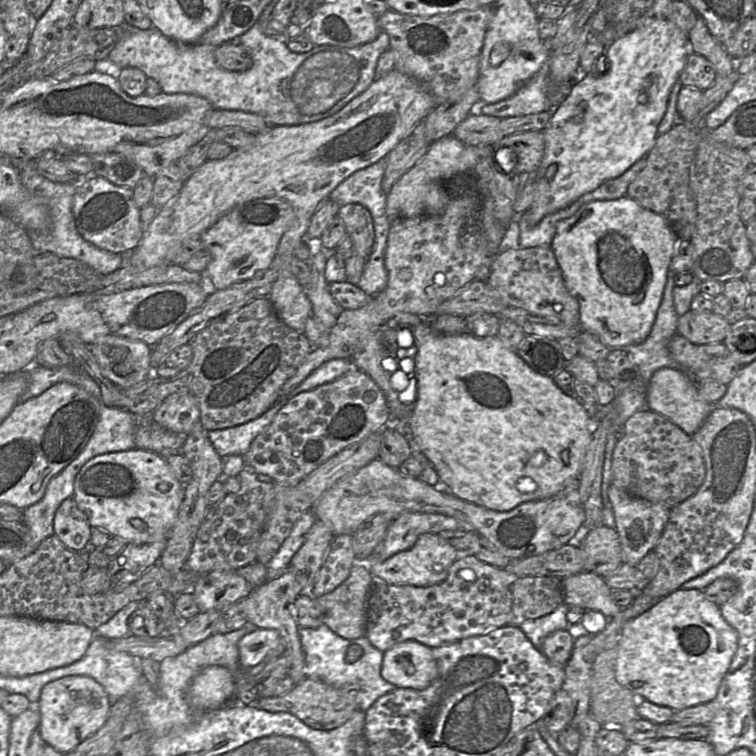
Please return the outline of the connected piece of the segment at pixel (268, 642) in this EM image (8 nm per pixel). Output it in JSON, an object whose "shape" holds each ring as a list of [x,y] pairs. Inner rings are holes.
{"shape":[[[258,628],[239,642],[239,665],[248,669],[261,663],[279,645],[280,635],[274,629]]]}

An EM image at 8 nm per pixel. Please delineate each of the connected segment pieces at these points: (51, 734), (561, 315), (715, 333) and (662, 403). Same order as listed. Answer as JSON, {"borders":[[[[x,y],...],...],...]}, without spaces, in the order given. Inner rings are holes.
{"borders":[[[[71,675],[47,683],[36,706],[41,719],[38,732],[56,751],[65,754],[93,735],[106,722],[111,708],[104,687],[90,676]]],[[[550,246],[509,248],[498,253],[490,262],[487,282],[510,307],[524,309],[533,315],[556,317],[570,327],[580,326],[579,302],[566,288],[560,267]]],[[[690,309],[678,317],[677,332],[693,344],[713,344],[724,341],[729,327],[725,318],[712,310],[697,312]]],[[[661,368],[654,372],[649,380],[646,401],[649,410],[668,418],[690,436],[698,431],[713,408],[700,396],[694,381],[672,368]]]]}

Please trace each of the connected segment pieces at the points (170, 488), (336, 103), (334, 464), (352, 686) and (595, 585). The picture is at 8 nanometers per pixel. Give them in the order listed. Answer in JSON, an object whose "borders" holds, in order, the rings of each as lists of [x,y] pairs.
{"borders":[[[[134,447],[125,451],[110,452],[97,455],[87,461],[75,477],[73,498],[75,499],[79,508],[87,515],[88,521],[92,527],[103,528],[107,530],[111,535],[124,539],[126,541],[126,544],[146,544],[158,540],[166,540],[168,538],[168,533],[170,532],[177,519],[178,511],[184,499],[184,495],[185,485],[177,479],[174,472],[167,463],[166,457],[163,457],[152,451]]],[[[258,22],[248,31],[243,33],[242,35],[235,37],[229,42],[230,44],[242,44],[246,48],[250,50],[253,64],[252,66],[244,71],[230,71],[224,68],[221,68],[215,60],[214,51],[217,46],[214,45],[208,45],[208,44],[189,44],[189,43],[183,43],[180,41],[176,41],[174,39],[171,39],[164,35],[160,30],[155,28],[154,26],[148,28],[148,29],[139,29],[137,27],[131,26],[127,23],[122,23],[118,26],[118,29],[120,29],[120,39],[115,45],[115,47],[112,49],[112,51],[108,54],[108,56],[104,60],[99,60],[96,63],[96,71],[101,73],[107,73],[115,76],[119,75],[121,69],[125,67],[135,67],[142,70],[148,78],[155,79],[160,87],[161,91],[167,94],[174,94],[174,93],[186,93],[186,94],[193,94],[200,96],[204,99],[206,99],[211,105],[212,108],[216,108],[219,110],[238,110],[243,112],[250,112],[254,114],[258,114],[262,116],[270,125],[274,126],[288,126],[288,125],[300,125],[300,124],[306,124],[310,122],[319,121],[321,119],[324,119],[326,117],[329,117],[339,110],[341,110],[348,102],[350,102],[353,98],[364,92],[375,80],[376,77],[376,66],[378,63],[379,56],[390,48],[390,38],[389,35],[381,31],[376,39],[374,39],[371,42],[356,46],[356,47],[341,47],[341,46],[334,46],[334,45],[315,45],[310,51],[305,53],[295,53],[288,49],[286,43],[275,39],[273,37],[270,37],[266,35],[262,29],[261,24]]],[[[352,368],[334,381],[290,399],[244,455],[238,476],[239,490],[226,494],[207,508],[185,567],[205,574],[214,570],[236,571],[253,562],[267,564],[297,520],[312,509],[326,490],[341,478],[378,459],[382,430],[392,425],[389,418],[390,409],[384,393],[369,375],[358,368]]],[[[323,624],[316,628],[300,627],[299,637],[305,658],[305,677],[347,691],[356,690],[358,709],[368,711],[377,699],[396,689],[381,676],[383,652],[372,646],[365,635],[345,639]]],[[[582,571],[562,580],[564,602],[567,605],[599,612],[607,619],[620,612],[621,608],[611,598],[611,588],[605,578],[593,572]]]]}

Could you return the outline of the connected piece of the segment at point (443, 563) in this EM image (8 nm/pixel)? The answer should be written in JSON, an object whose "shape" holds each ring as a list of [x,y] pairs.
{"shape":[[[425,533],[419,536],[410,549],[398,552],[385,560],[374,559],[372,555],[365,564],[373,577],[389,584],[425,587],[444,581],[447,578],[449,567],[458,556],[459,551],[447,541],[443,534]]]}

